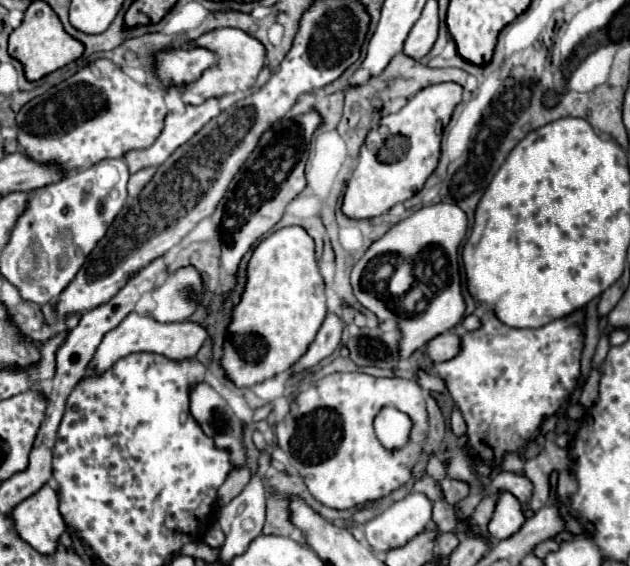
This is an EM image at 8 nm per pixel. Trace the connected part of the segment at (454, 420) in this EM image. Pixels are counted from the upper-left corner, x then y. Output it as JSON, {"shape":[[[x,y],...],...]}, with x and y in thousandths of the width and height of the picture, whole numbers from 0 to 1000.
{"shape":[[[724,723],[717,728],[714,753],[725,772],[730,772],[740,765],[740,747],[730,724]]]}

